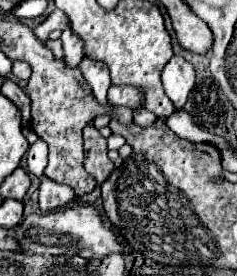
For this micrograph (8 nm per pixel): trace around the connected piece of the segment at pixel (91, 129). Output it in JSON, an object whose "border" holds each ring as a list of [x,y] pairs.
{"border":[[[91,123],[83,129],[85,139],[85,169],[101,185],[113,171],[113,161],[107,157],[107,139]]]}

